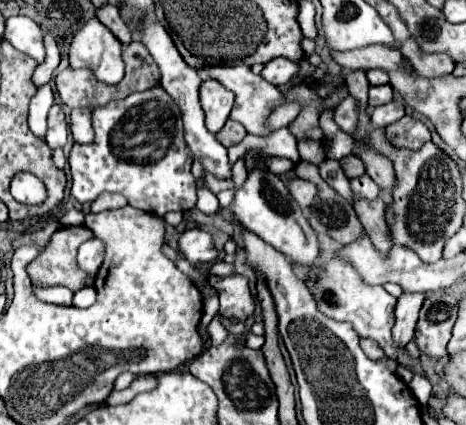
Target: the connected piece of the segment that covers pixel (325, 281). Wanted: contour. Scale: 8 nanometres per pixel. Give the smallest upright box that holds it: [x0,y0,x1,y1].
[310,250,402,358]

